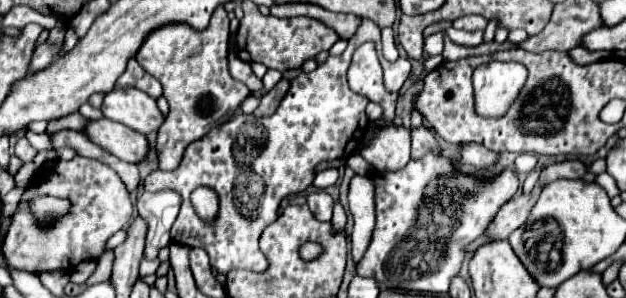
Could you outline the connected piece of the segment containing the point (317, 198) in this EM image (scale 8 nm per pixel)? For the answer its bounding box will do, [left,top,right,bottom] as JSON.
[307,193,333,221]

